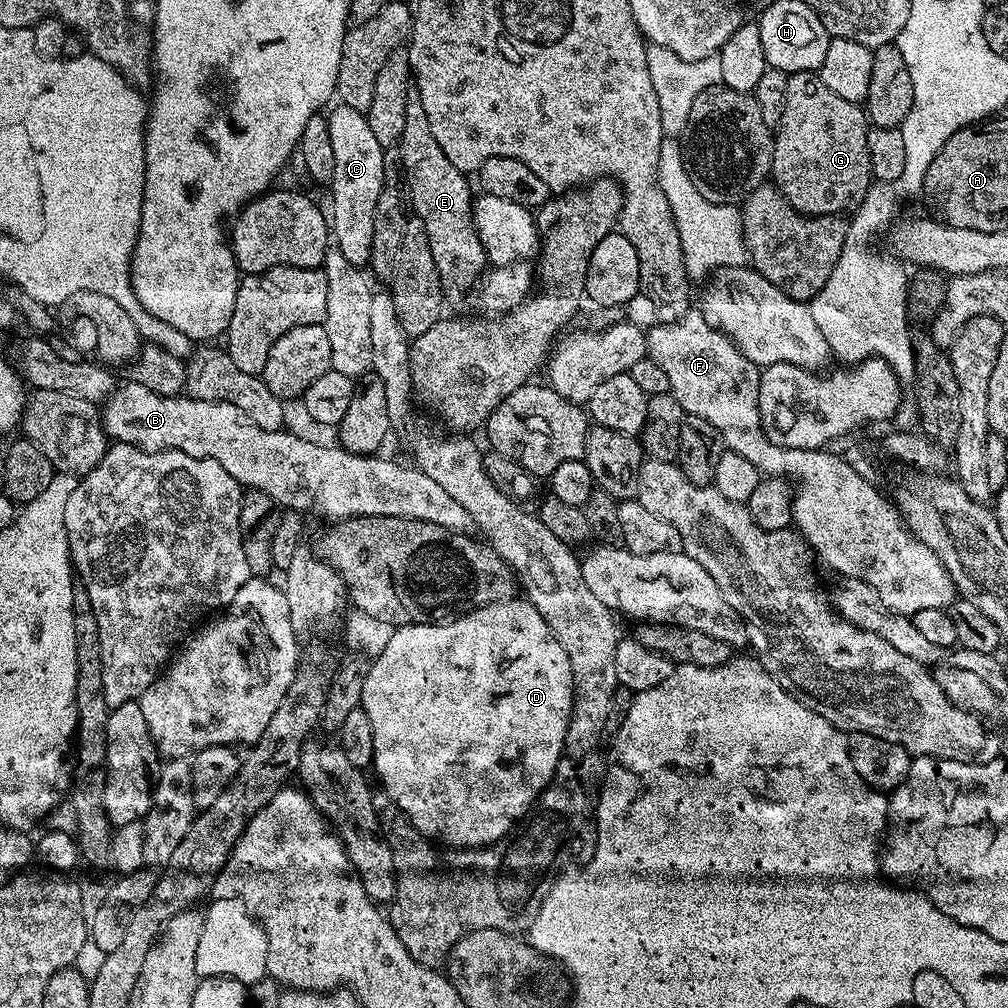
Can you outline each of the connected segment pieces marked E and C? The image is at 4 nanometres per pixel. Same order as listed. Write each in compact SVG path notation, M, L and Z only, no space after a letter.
M415 94L409 95L406 102L406 126L402 126L398 147L402 176L410 193L410 208L424 224L445 301L460 300L477 287L482 273L489 267L488 255L472 224L474 191L468 185L469 177L450 162L434 134L430 134L426 110L422 110L420 97Z
M337 103L335 107L326 116L330 146L334 146L330 232L334 237L335 247L346 254L348 261L364 266L370 258L370 242L374 242L374 206L378 206L378 194L384 186L385 145L374 138L374 130L370 130L370 122L365 113L342 103Z

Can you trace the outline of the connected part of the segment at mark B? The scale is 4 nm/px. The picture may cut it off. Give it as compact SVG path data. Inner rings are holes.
M135 382L121 383L102 404L104 430L113 441L133 444L144 452L181 452L194 458L206 458L218 462L226 474L230 474L245 489L265 492L276 500L281 509L308 514L313 508L324 516L347 518L349 516L397 516L411 520L434 522L446 526L452 532L467 533L473 527L472 516L457 499L452 498L434 478L422 474L422 470L396 460L379 460L379 455L359 456L339 446L327 448L315 444L304 436L295 436L289 430L271 432L252 424L242 410L233 404L219 404L217 400L194 400L187 394L163 396L154 394L146 386Z

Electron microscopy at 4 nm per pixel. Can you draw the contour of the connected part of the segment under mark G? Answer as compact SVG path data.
M793 72L789 75L786 106L780 123L774 129L770 180L793 211L805 216L840 216L851 213L863 202L868 188L874 183L868 153L869 127L865 109L854 102L846 102L846 98L838 98L838 94L834 94L834 90L830 90L816 72Z

